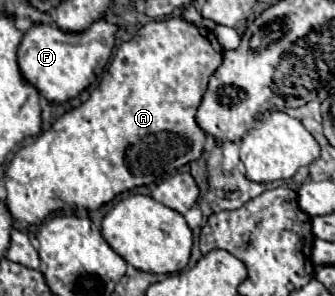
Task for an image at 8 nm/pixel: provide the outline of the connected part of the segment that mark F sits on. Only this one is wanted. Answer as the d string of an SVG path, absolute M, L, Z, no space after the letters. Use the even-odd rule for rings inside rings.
M107 17L93 21L89 29L79 33L69 33L47 23L35 23L23 35L19 45L19 67L25 79L35 85L47 101L61 103L73 99L103 73L115 47L117 29L119 27Z

